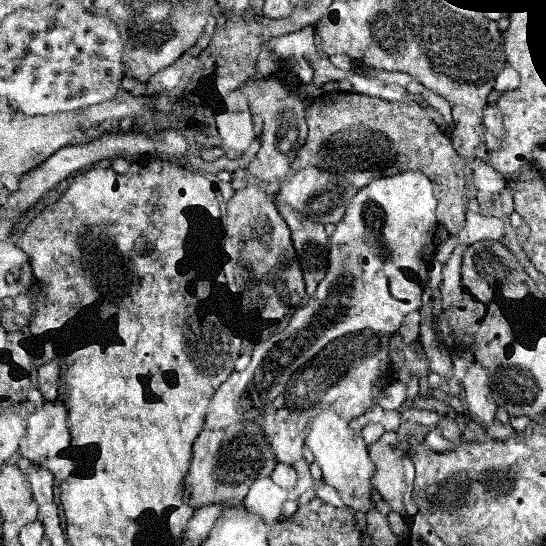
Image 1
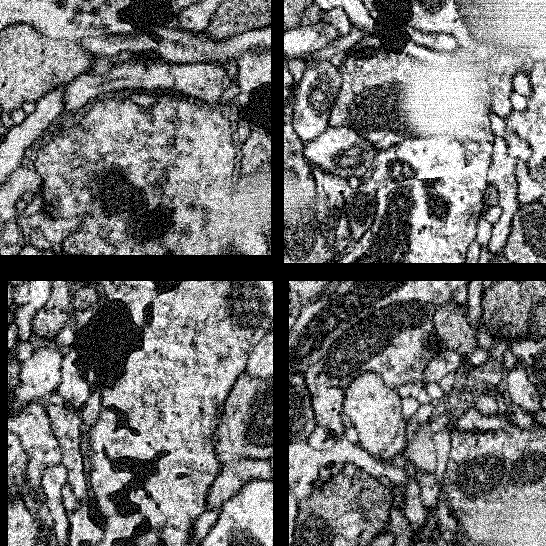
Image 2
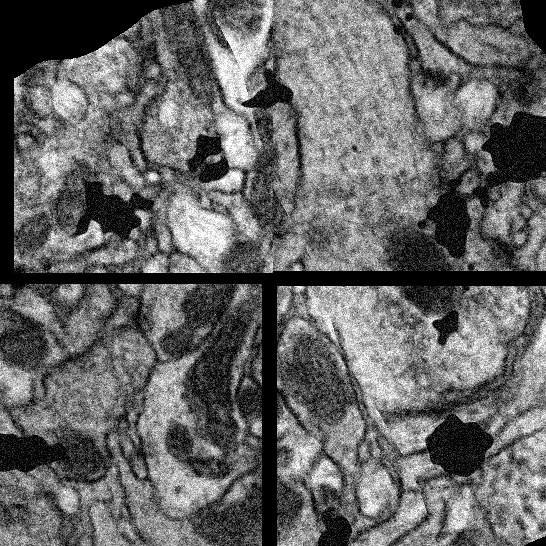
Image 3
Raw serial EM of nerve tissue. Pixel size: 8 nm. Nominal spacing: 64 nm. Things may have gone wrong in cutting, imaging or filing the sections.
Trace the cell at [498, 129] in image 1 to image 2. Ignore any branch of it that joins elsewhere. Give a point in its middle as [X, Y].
[523, 85]

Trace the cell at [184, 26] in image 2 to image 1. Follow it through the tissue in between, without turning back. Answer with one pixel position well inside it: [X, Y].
[171, 76]

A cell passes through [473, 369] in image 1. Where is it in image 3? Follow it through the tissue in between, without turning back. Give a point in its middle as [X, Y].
[27, 306]

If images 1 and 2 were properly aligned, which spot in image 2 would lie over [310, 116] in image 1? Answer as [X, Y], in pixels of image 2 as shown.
[345, 70]

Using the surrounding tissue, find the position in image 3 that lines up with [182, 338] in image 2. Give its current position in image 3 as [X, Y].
[364, 184]

